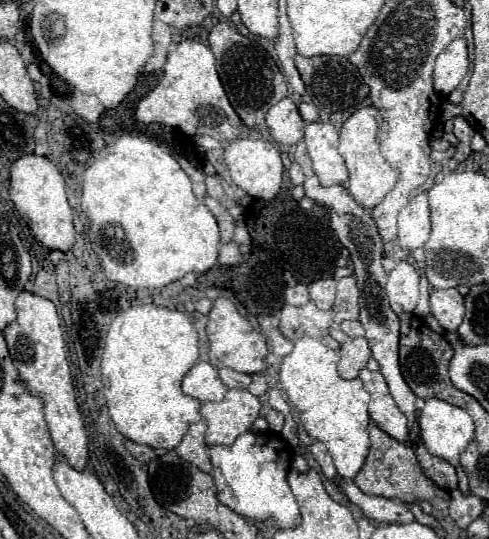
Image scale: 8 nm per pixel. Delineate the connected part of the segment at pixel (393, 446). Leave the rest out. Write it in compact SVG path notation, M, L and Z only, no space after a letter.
M374 422L370 424L370 442L372 442L372 446L370 446L366 462L364 462L362 470L358 472L358 476L354 478L356 486L364 494L396 498L400 502L422 502L422 500L428 500L432 504L432 508L434 508L434 516L436 518L448 514L444 492L432 480L428 480L428 476L424 476L424 470L420 468L416 452L414 452L414 448L410 444L402 444L402 442L394 440L384 430L380 430Z

